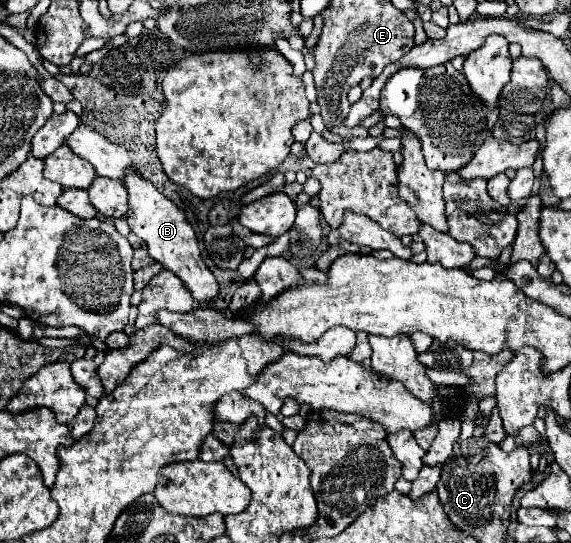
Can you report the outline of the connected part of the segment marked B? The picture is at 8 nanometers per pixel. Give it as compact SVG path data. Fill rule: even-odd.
M126 174L124 186L128 190L128 206L130 206L128 224L130 224L132 232L146 242L148 254L156 262L160 262L166 270L174 272L184 282L184 286L192 292L194 300L200 302L202 308L208 308L210 302L214 302L220 294L218 280L204 264L204 260L200 256L196 234L194 234L192 226L188 224L186 216L182 214L182 210L178 210L178 206L174 206L164 194L160 194L140 174Z

